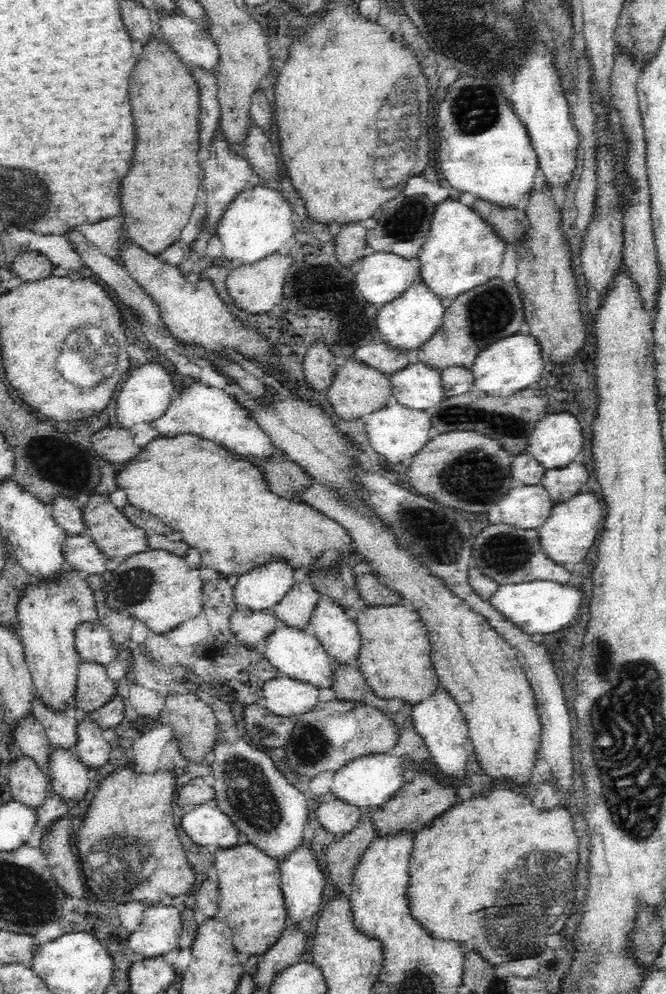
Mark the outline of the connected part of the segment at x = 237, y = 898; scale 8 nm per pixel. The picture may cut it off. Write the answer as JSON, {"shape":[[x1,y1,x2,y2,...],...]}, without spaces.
{"shape":[[245,841,234,848,218,849,215,853,218,871,219,911,216,918,223,919,234,937,234,949,251,958,263,956,278,943,286,922,286,903,280,888,279,861,264,854]]}

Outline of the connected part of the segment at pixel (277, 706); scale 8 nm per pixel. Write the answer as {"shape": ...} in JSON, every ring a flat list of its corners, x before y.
{"shape":[[276,676,264,683,265,707,276,716,298,717,319,702,320,688,289,676]]}

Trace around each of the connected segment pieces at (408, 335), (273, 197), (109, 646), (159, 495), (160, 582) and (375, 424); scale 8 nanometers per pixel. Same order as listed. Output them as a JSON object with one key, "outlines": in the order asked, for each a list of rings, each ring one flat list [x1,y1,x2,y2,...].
{"outlines":[[[425,282,412,284,398,298,378,307,375,317,378,333,386,343,390,344,390,347,406,348,406,351,413,353,440,328,445,310,441,300]],[[261,184,247,187,236,195,224,211,217,228,217,237,223,244,221,258,238,260,241,264,252,264,274,254,295,236,292,206,284,195,272,186]],[[88,621,75,628,76,650,82,661,110,664,121,653,110,640,110,629,100,622]],[[184,432,184,434,174,434,172,436,158,436,158,438,152,438,148,441,146,446,142,446,140,452,134,455,134,458,128,463,125,463,122,471,117,473,115,482,116,486,122,488,126,492,128,504,134,506,135,509,144,511,145,513,153,514,157,516,164,524,167,524,176,532,180,532,183,537,183,541,187,542,190,547,196,548,201,554,202,566,208,567,226,576,230,574,244,574,248,570,252,570,254,566,260,566,262,562,266,562,268,558,287,558,287,561,292,565,292,568,302,568,310,577,310,583,313,587,322,595,329,596,339,603,345,610,353,606,353,604,359,600,359,592,352,590,352,588,346,588,346,584,342,581,341,568,344,565,355,565,355,560,352,557,350,546,350,537,346,530,338,524,335,520,328,518,325,514,322,514,319,510,310,506,306,502,298,502,291,498,282,498,278,494,274,494,270,489,266,488,264,484,265,479,261,474,261,471,252,463,250,463,244,456,240,454,234,454,229,450,226,450,222,445,218,445,215,442,206,440,197,434,191,432]],[[149,548,144,552,133,554,112,571,112,576,113,580,105,586,106,604,110,609,126,612,130,617,144,622,151,633,164,635,202,612,204,581,200,578,199,568,191,568,184,561,184,557,176,556,167,550]],[[395,401,370,412,364,418,364,430,369,438,369,445,375,452,384,456,389,464,407,463,406,458,412,458,428,440,433,430,430,426,430,414,425,410,408,408]]]}

